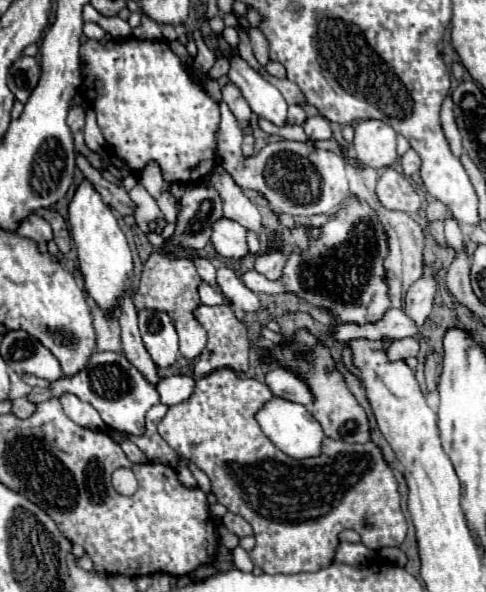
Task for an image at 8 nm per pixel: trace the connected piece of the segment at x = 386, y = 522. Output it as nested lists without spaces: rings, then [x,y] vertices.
[[[231,368],[213,370],[195,382],[195,394],[191,398],[169,408],[167,416],[159,424],[159,434],[181,458],[193,462],[211,480],[211,490],[219,504],[229,512],[243,516],[255,532],[255,548],[249,552],[255,566],[267,574],[293,574],[293,572],[315,572],[323,566],[333,564],[335,550],[339,544],[337,534],[345,528],[359,532],[363,544],[371,550],[387,546],[401,546],[407,532],[407,522],[401,512],[401,500],[397,482],[381,450],[373,444],[347,444],[343,440],[327,438],[319,458],[293,460],[273,446],[273,442],[261,432],[255,414],[257,402],[271,400],[271,390],[253,380],[239,376]]]

